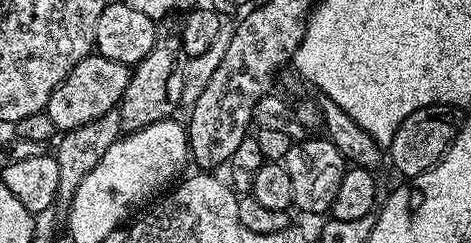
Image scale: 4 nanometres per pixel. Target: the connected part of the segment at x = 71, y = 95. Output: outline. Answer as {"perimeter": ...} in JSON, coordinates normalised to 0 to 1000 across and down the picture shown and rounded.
{"perimeter":[[[202,214],[185,222],[115,362],[98,440],[106,494],[115,494],[121,539],[142,543],[163,535],[227,469],[240,465],[253,440],[259,395],[268,379],[268,346],[280,321],[280,288],[259,255],[221,239]]]}

